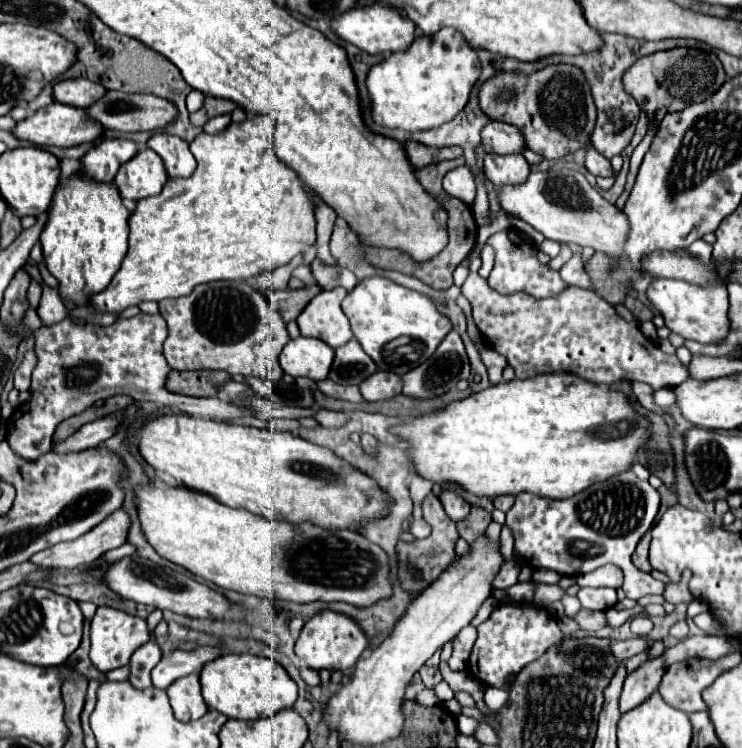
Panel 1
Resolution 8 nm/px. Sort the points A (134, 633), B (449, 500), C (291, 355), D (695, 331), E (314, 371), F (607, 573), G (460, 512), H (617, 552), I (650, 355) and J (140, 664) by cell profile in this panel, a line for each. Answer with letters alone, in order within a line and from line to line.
A
B G
C E
D
F
H
I
J

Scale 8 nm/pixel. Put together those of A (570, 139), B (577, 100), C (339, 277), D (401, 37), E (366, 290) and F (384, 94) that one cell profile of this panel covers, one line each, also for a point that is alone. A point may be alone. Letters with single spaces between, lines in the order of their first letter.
A B
C
D
E
F

